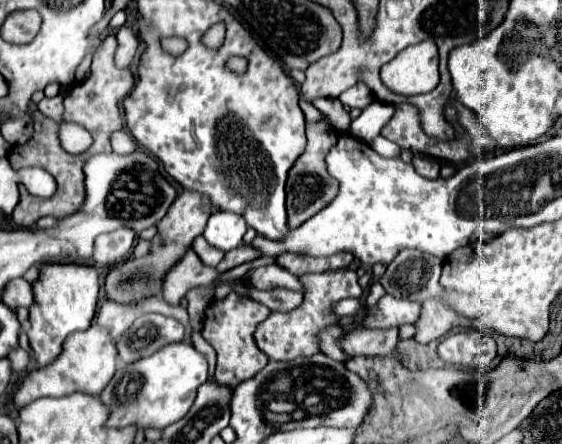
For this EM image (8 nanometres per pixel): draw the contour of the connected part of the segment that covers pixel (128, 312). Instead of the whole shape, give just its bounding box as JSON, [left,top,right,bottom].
[94,298,192,342]

